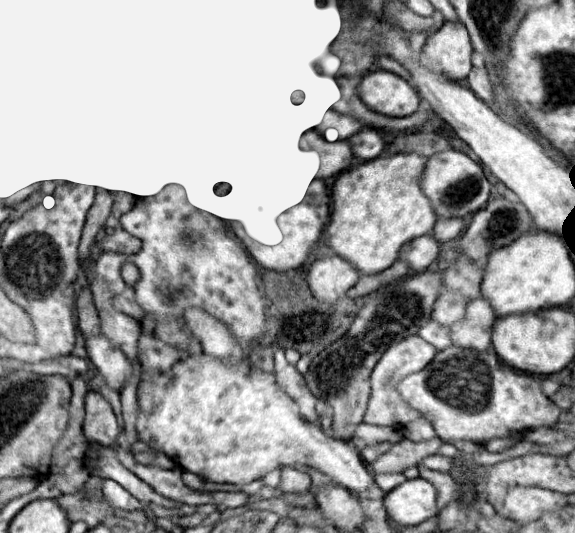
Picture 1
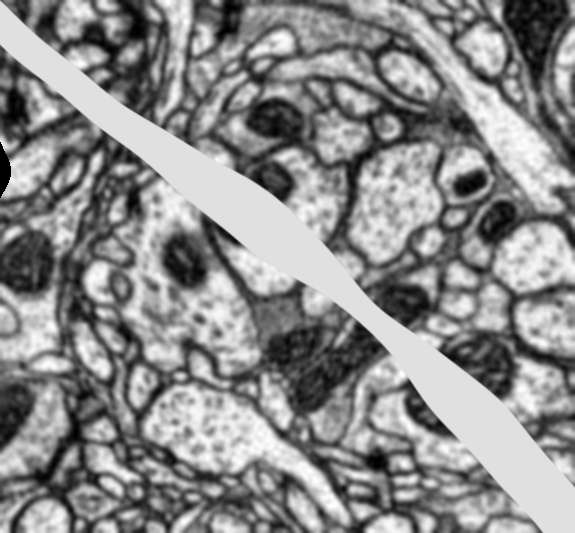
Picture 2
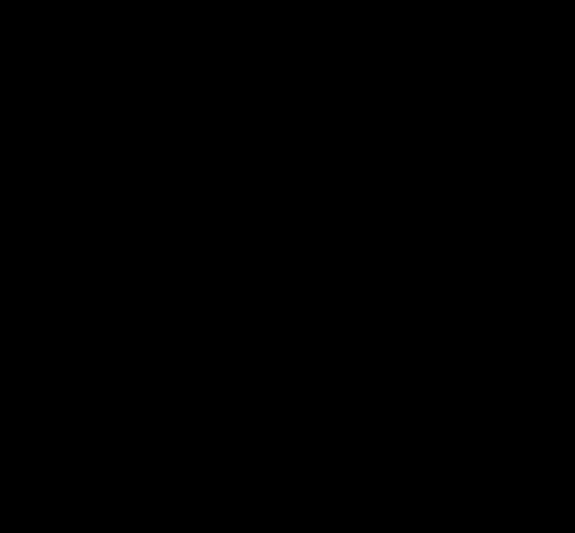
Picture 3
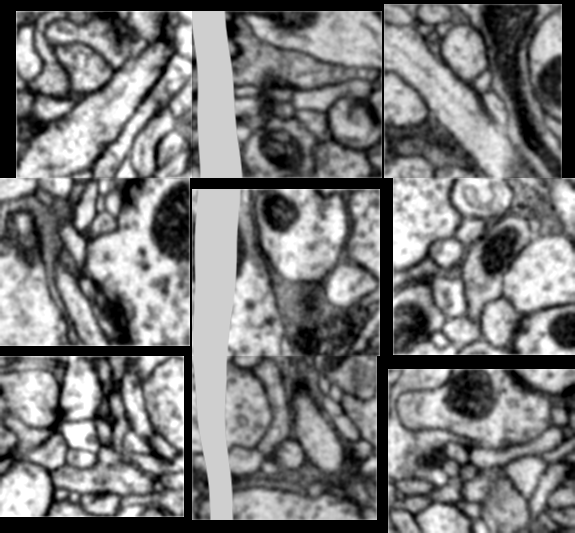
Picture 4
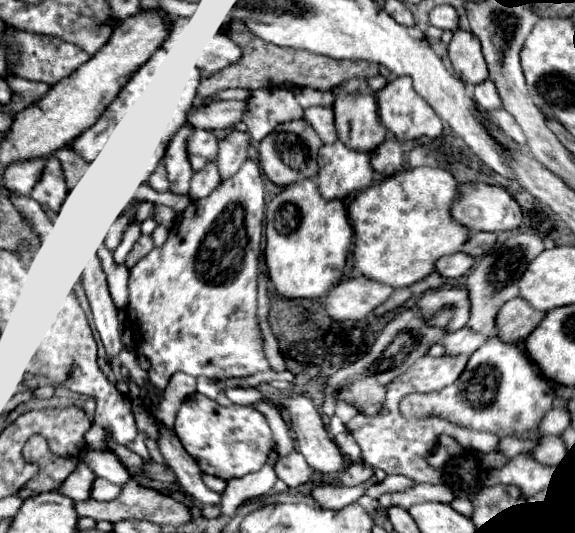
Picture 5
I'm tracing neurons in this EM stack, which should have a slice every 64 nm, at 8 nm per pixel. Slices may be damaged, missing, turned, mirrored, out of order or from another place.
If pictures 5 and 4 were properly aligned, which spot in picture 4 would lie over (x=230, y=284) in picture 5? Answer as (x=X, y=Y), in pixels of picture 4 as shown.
(x=241, y=277)

